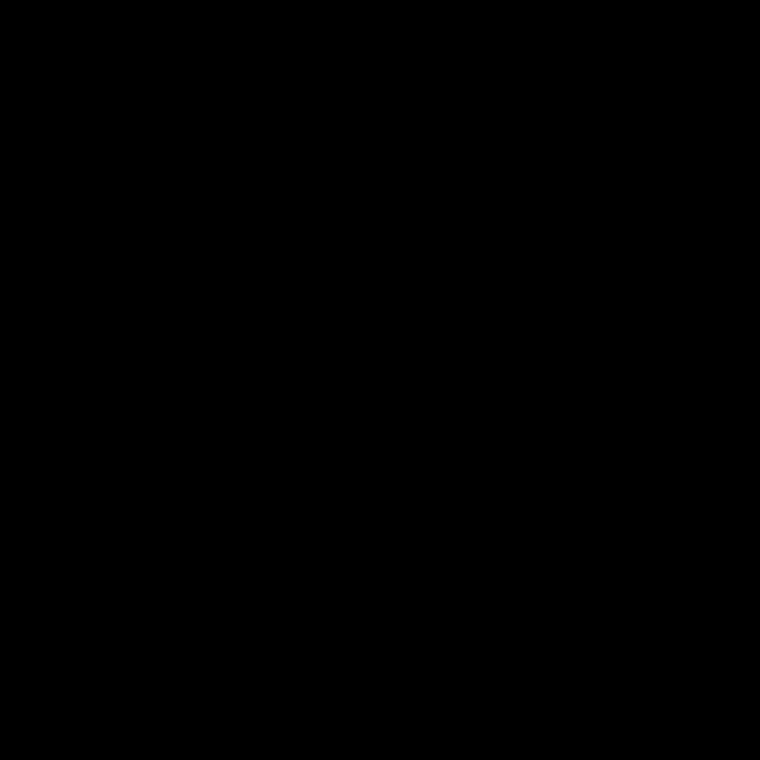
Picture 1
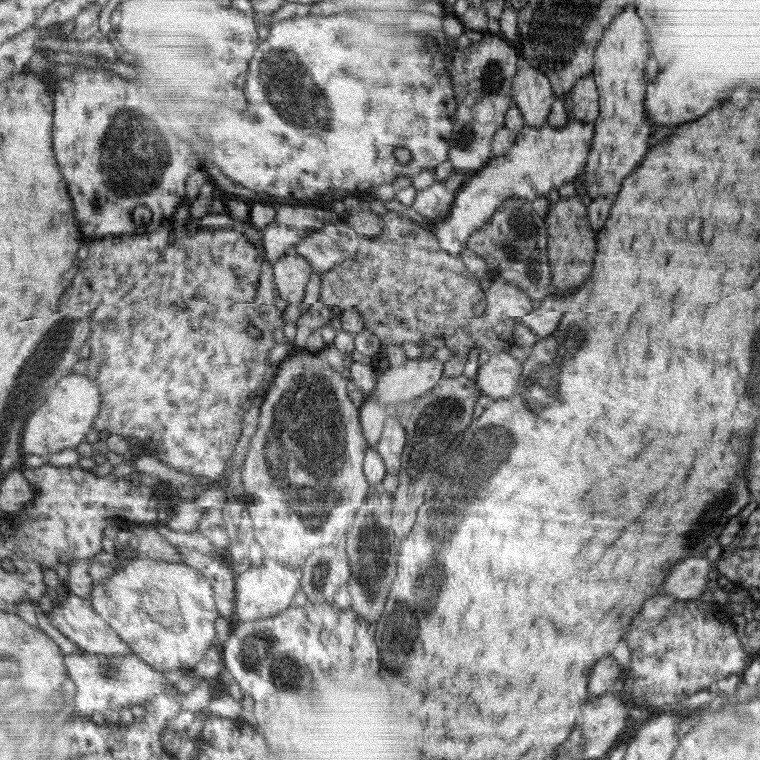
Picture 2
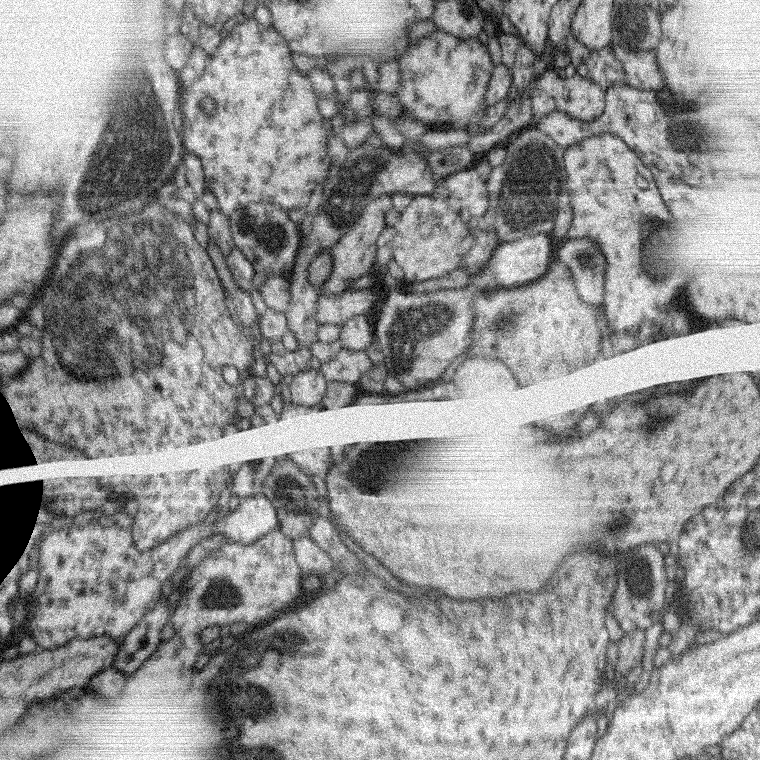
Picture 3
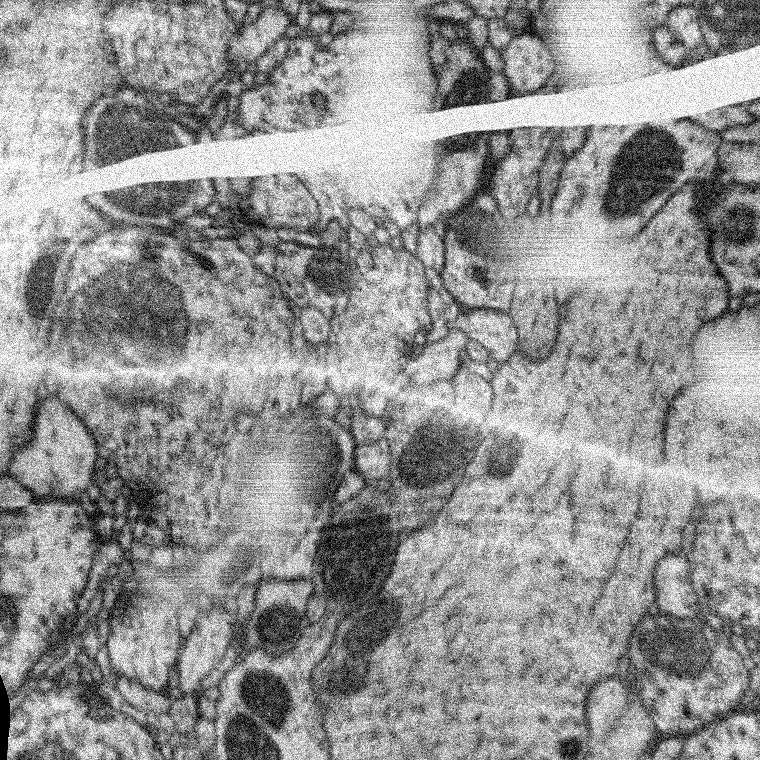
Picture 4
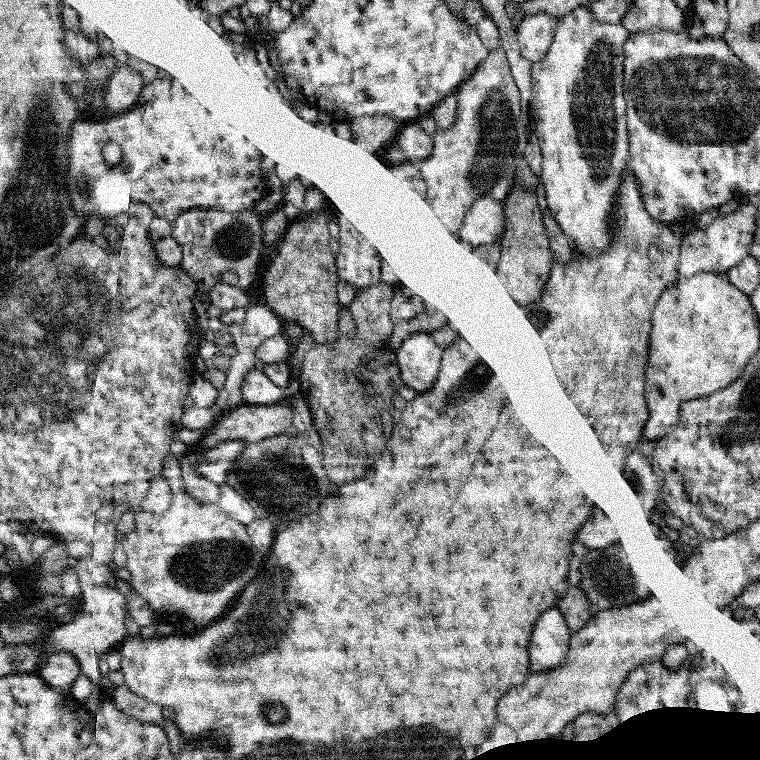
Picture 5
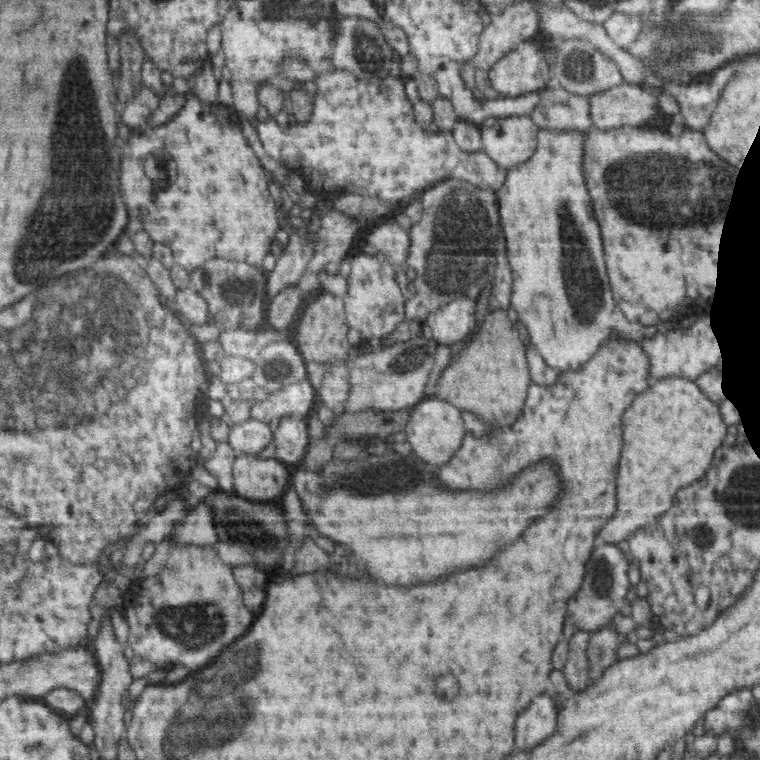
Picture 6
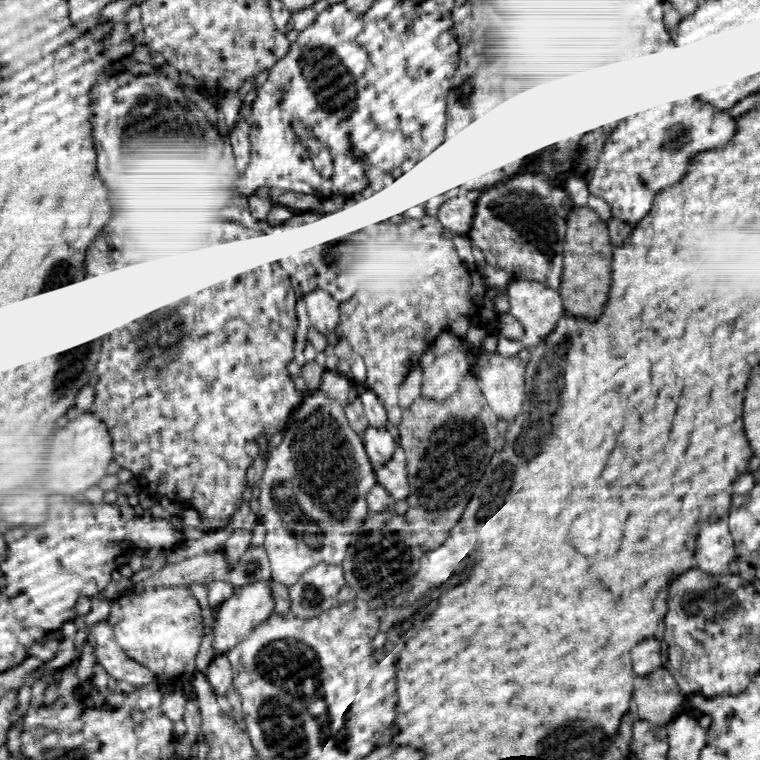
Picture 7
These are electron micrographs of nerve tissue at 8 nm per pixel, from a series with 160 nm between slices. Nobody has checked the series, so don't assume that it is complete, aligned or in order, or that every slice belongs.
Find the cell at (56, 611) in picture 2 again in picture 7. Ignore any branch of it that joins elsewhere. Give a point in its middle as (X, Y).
(110, 656)

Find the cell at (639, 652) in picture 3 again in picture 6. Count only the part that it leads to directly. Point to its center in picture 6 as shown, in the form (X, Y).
(577, 671)

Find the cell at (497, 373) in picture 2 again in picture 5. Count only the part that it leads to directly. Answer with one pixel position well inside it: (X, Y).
(419, 358)

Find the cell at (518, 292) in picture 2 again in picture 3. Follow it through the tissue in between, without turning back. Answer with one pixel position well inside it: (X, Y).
(520, 262)

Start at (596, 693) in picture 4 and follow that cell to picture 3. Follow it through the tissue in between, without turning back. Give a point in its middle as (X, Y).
(582, 741)

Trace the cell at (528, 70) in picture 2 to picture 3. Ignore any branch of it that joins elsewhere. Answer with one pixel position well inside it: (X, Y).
(593, 23)

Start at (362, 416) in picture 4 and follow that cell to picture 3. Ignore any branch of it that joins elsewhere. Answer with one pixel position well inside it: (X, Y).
(309, 389)

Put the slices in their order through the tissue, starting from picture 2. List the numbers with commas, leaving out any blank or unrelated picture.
2, 7, 4, 5, 6, 3

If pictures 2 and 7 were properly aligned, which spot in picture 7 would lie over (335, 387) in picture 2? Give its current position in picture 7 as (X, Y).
(340, 416)

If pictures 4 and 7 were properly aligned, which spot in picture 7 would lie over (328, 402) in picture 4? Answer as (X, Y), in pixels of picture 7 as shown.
(325, 411)

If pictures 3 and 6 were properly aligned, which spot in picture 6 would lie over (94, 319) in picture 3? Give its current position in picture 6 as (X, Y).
(25, 375)

